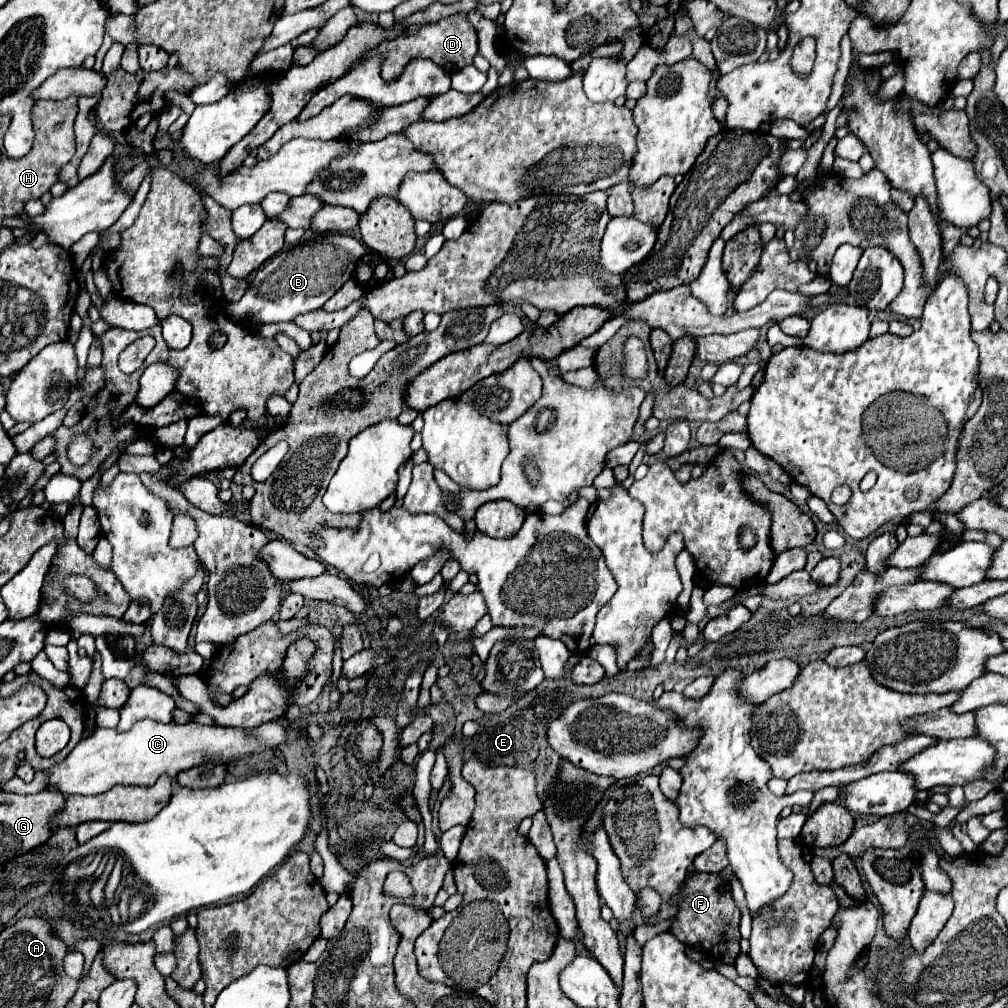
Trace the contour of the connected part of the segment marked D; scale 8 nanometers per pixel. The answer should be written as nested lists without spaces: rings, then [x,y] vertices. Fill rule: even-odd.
[[[455,14],[439,22],[421,26],[421,30],[413,36],[403,34],[395,40],[385,40],[373,52],[379,52],[385,56],[385,62],[381,66],[381,76],[385,80],[395,80],[411,58],[431,58],[435,64],[439,64],[447,72],[455,72],[455,70],[461,70],[463,66],[473,64],[473,56],[477,54],[477,34],[475,34],[475,28],[467,22],[465,14]]]

